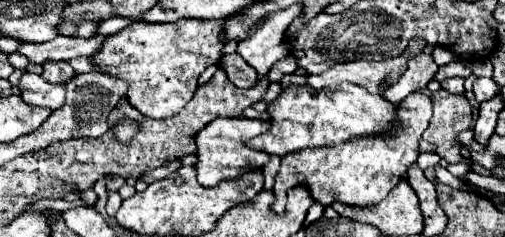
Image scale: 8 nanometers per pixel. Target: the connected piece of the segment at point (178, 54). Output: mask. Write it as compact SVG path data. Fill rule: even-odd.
M181 18L171 24L153 24L153 22L135 22L129 28L109 36L105 40L105 48L101 48L101 56L93 60L103 68L105 74L123 78L129 82L127 98L129 102L149 118L169 118L177 114L195 94L199 74L211 66L219 64L221 52L225 48L225 20L195 20L195 18Z

